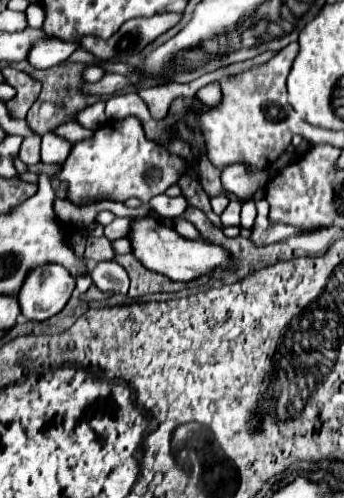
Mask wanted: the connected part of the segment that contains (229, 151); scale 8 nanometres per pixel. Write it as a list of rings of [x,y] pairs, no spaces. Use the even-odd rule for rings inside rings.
[[[291,43],[269,63],[239,73],[235,81],[219,81],[223,89],[223,103],[203,113],[199,119],[199,125],[205,125],[207,131],[207,159],[213,165],[223,169],[225,165],[243,163],[249,171],[263,171],[291,145],[293,135],[303,135],[313,143],[321,143],[325,139],[323,131],[313,129],[305,121],[291,121],[291,117],[269,117],[269,109],[283,109],[287,105],[285,81],[297,53],[299,45]]]

